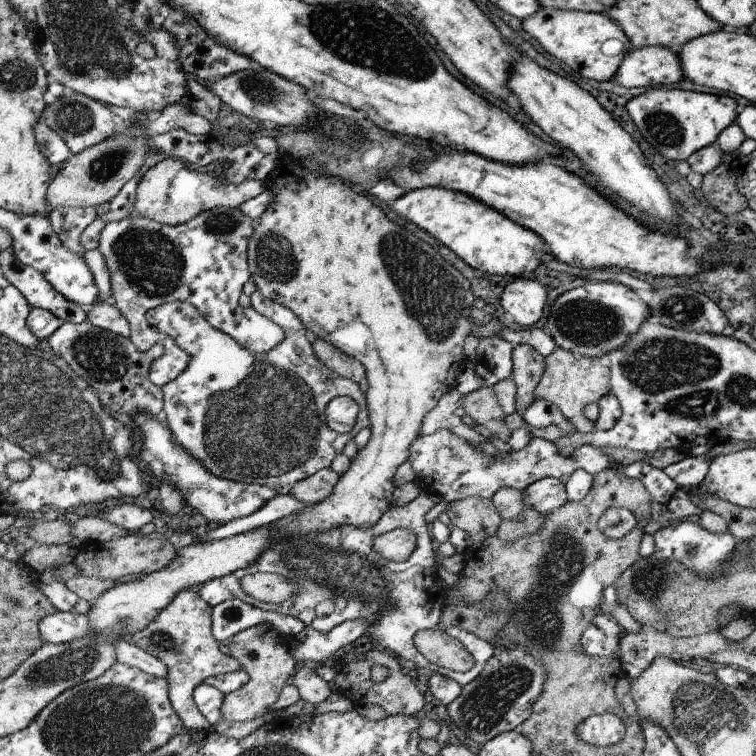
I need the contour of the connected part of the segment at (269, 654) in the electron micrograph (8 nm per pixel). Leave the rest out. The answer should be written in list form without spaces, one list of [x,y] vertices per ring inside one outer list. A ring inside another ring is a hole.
[[[264,622],[237,633],[230,640],[230,654],[249,674],[249,683],[238,691],[225,695],[221,705],[222,719],[242,723],[261,718],[264,712],[270,710],[270,706],[276,702],[282,686],[296,673],[296,660],[294,660],[294,656],[286,652],[283,639],[274,626]]]

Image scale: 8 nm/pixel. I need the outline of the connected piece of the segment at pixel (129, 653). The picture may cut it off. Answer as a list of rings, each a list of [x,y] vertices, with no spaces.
[[[127,637],[114,639],[111,644],[116,652],[117,663],[137,667],[144,673],[149,673],[156,677],[167,677],[167,667],[158,658],[136,647]]]

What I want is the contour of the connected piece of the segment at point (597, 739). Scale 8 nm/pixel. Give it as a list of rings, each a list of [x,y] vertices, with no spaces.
[[[611,713],[593,715],[577,727],[578,737],[587,744],[608,747],[623,741],[625,726]]]

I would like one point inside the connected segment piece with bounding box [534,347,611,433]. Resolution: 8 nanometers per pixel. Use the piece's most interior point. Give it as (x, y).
(571, 381)

